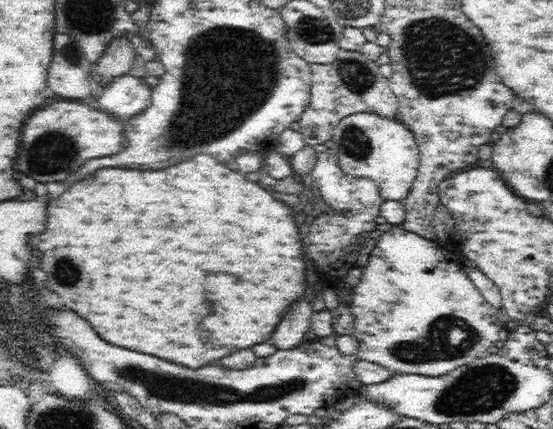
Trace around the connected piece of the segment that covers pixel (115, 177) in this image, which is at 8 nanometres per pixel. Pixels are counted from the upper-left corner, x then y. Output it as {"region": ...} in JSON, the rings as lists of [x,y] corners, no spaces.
{"region":[[[197,153],[187,163],[181,163],[177,167],[173,165],[169,169],[169,183],[167,183],[165,171],[141,173],[141,171],[111,169],[111,167],[99,169],[95,175],[71,185],[69,191],[65,191],[57,201],[49,203],[47,229],[39,235],[39,239],[43,249],[41,267],[49,275],[51,291],[55,291],[69,309],[85,317],[105,341],[111,341],[111,345],[121,345],[127,349],[157,355],[173,363],[187,365],[191,369],[203,367],[209,361],[227,357],[239,349],[247,349],[267,341],[275,331],[275,327],[279,325],[281,315],[285,317],[289,307],[305,293],[307,267],[305,267],[305,255],[303,255],[303,241],[301,241],[299,227],[293,219],[291,205],[283,201],[275,201],[275,197],[267,189],[263,189],[253,181],[247,181],[243,173],[231,171],[223,163],[215,161],[211,155],[203,155],[203,153]]]}

